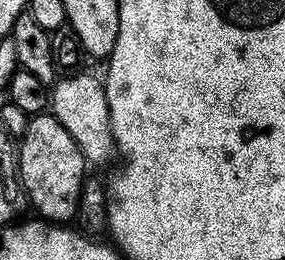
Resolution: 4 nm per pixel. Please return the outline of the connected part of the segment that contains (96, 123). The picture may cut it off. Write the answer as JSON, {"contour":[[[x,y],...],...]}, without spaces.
{"contour":[[[83,70],[77,76],[63,76],[55,79],[48,92],[49,111],[72,134],[72,142],[80,146],[80,154],[84,154],[87,165],[106,164],[116,156],[116,145],[112,134],[112,118],[108,110],[106,86],[101,79],[89,76]]]}

